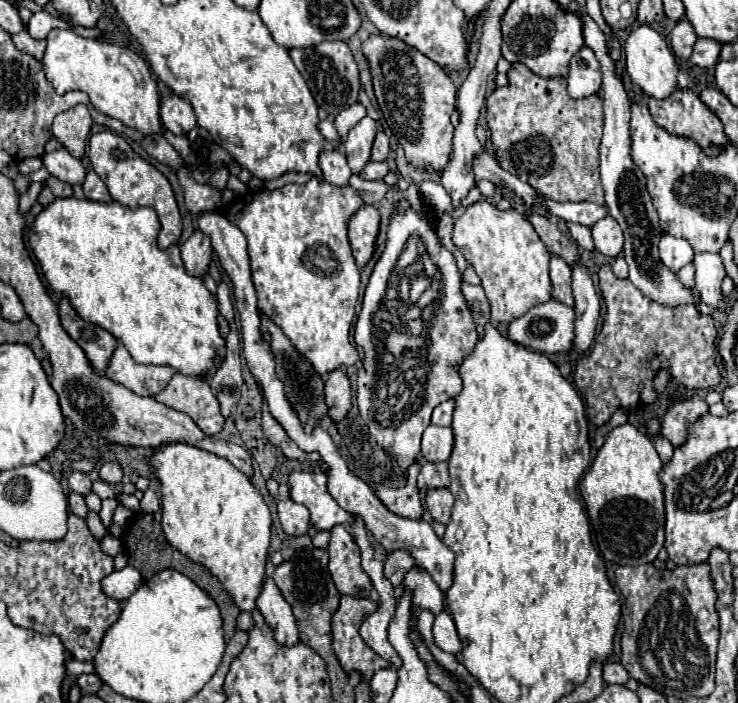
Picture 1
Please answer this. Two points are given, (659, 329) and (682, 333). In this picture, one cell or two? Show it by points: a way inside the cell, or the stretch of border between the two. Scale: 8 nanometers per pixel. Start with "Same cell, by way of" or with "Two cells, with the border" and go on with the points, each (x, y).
Same cell, by way of (670, 331)

